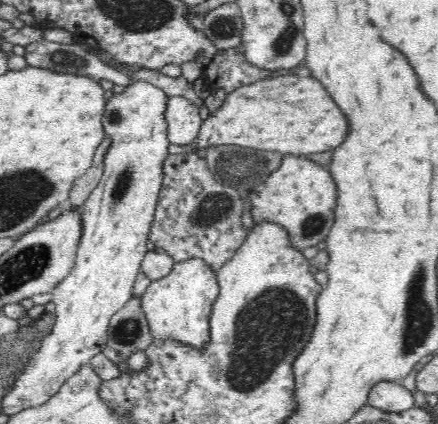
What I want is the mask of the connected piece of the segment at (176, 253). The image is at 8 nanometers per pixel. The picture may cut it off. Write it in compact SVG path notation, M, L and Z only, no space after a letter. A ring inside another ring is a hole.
M196 153L168 154L161 182L155 216L149 229L150 241L165 249L174 260L198 256L216 271L236 253L247 237L242 223L246 207L243 193L216 179L208 164Z

